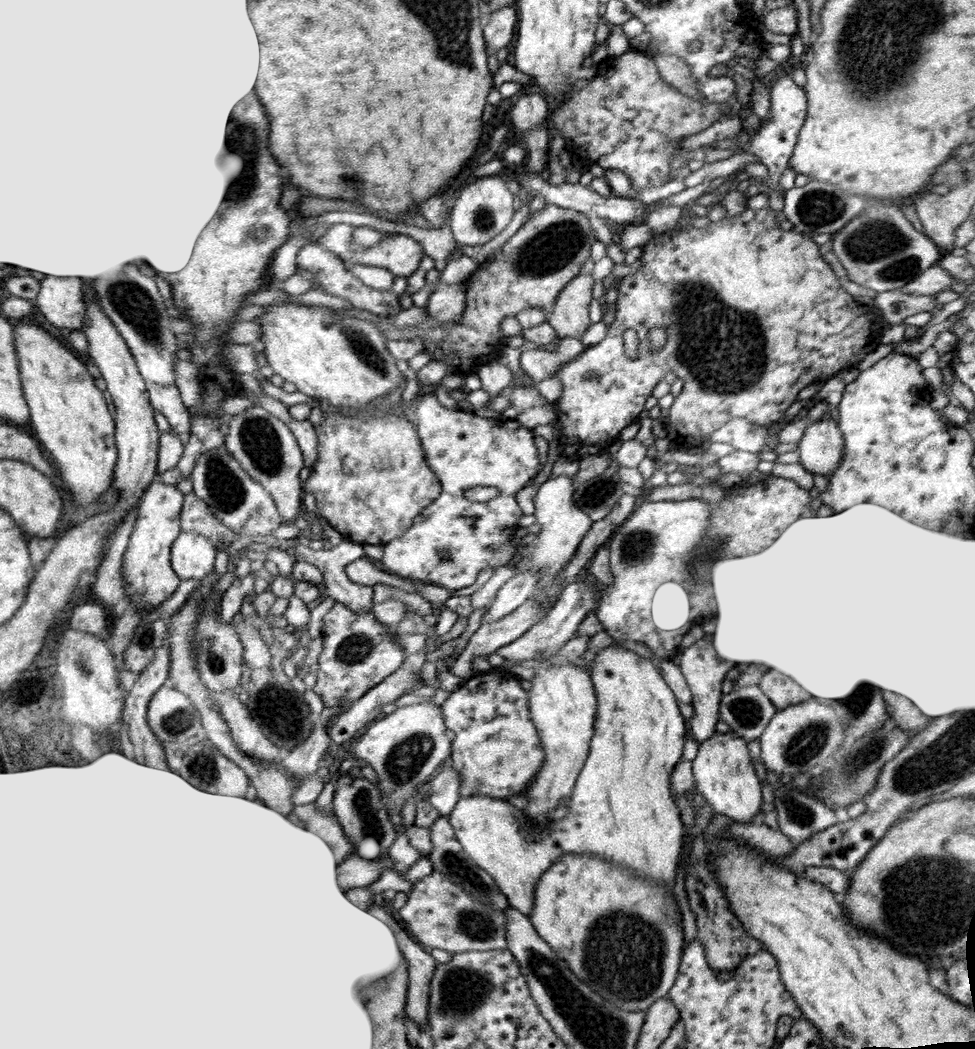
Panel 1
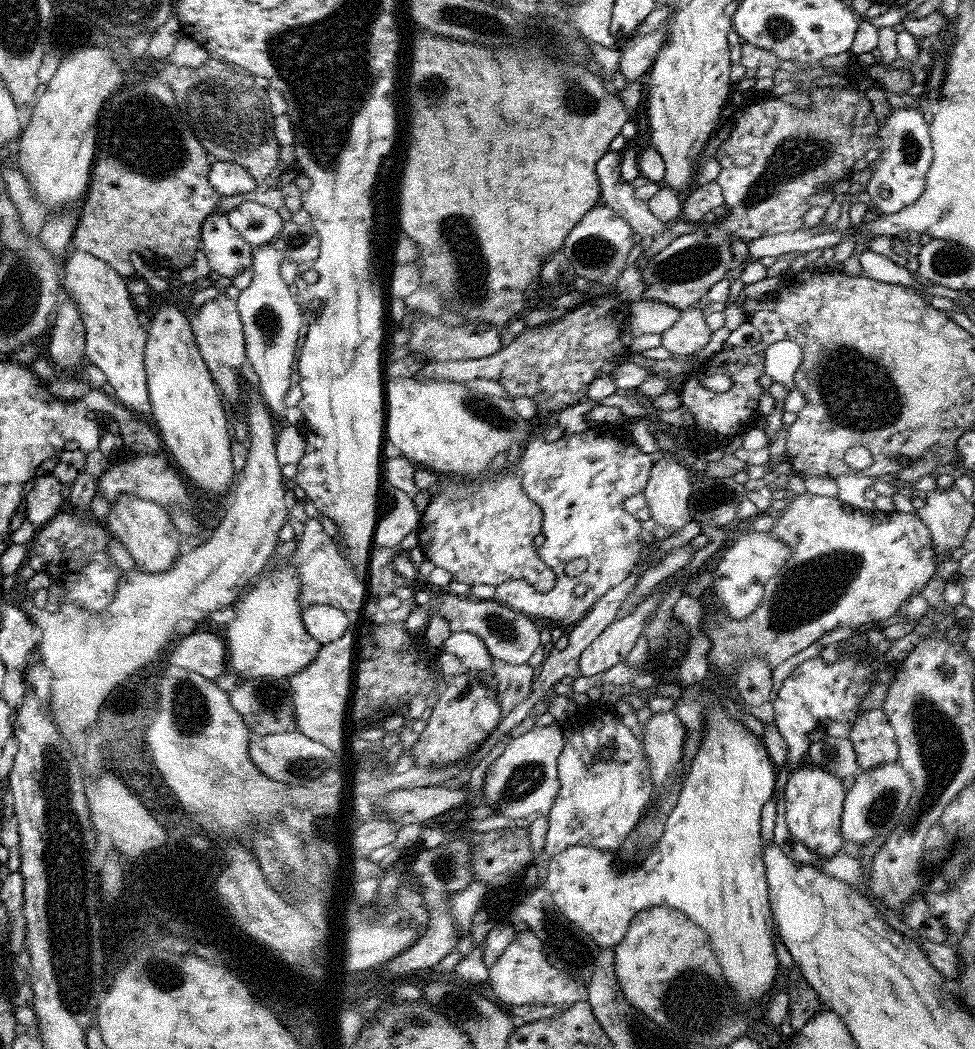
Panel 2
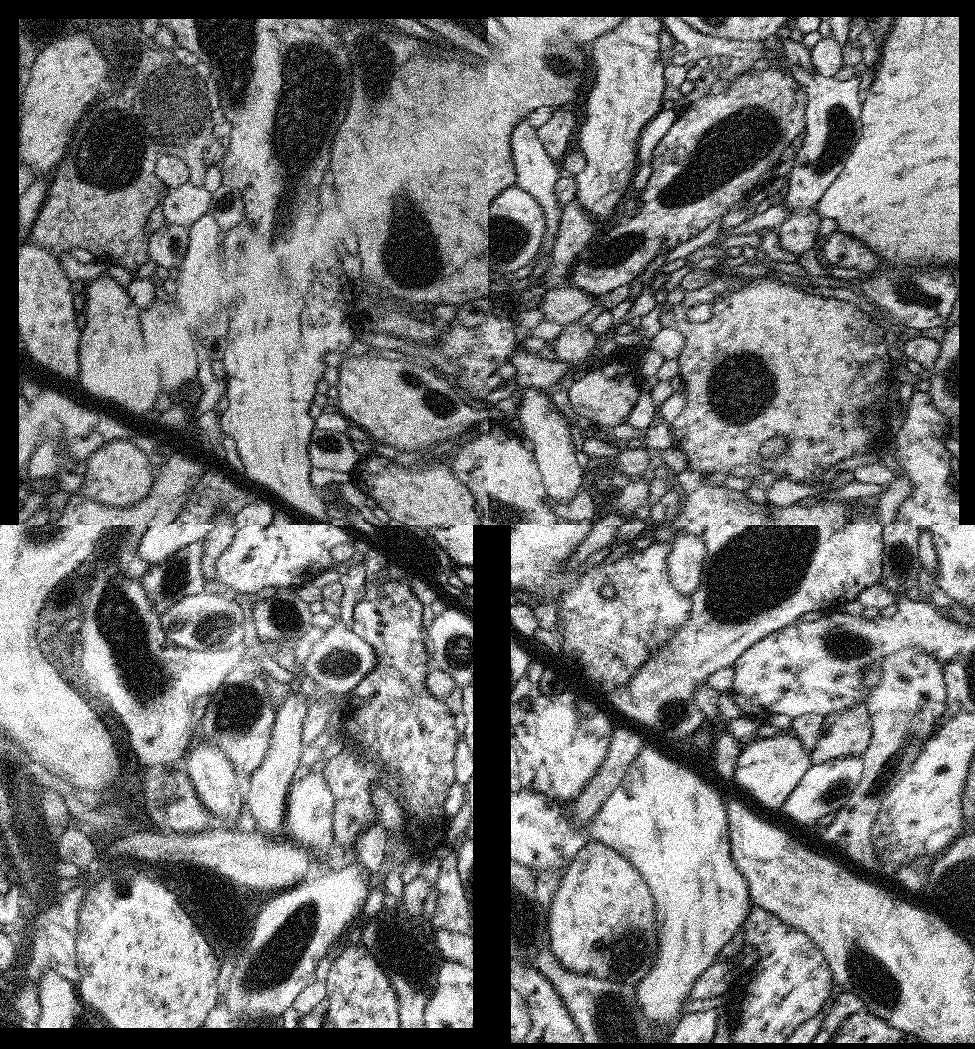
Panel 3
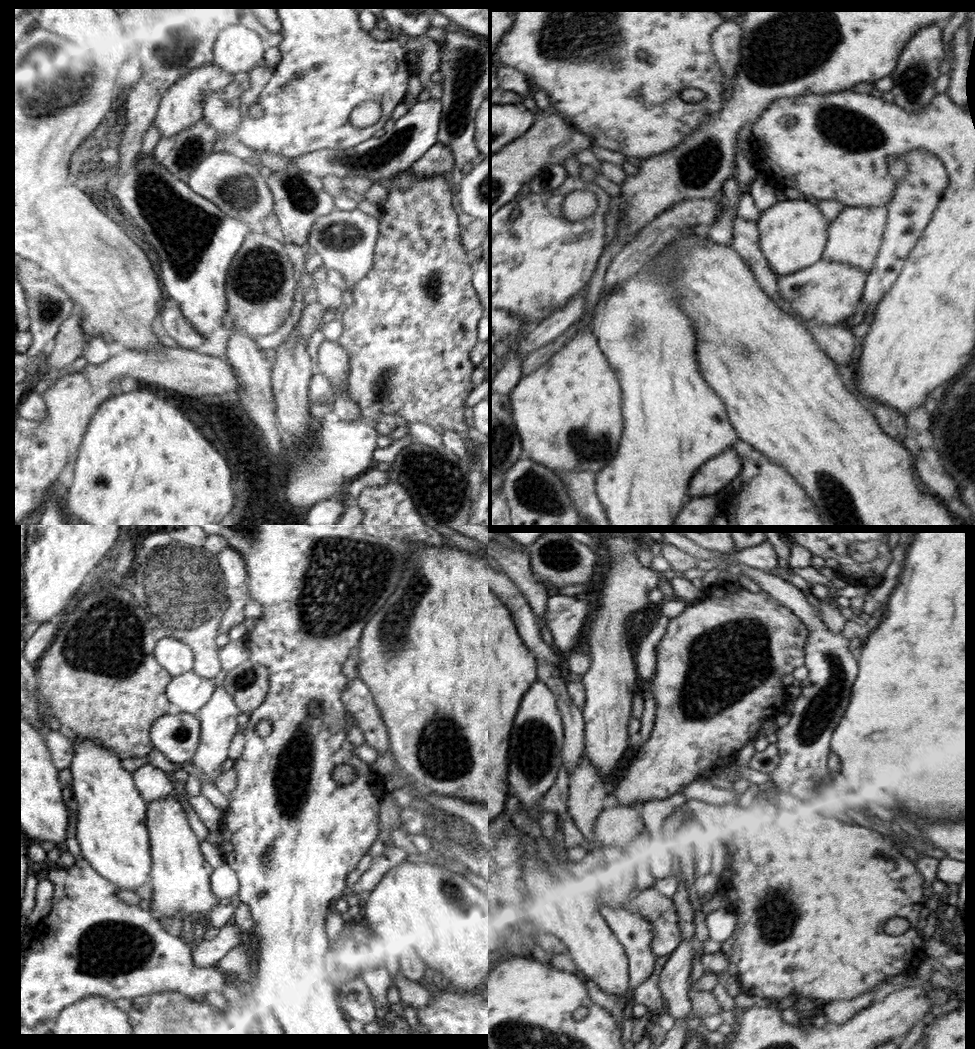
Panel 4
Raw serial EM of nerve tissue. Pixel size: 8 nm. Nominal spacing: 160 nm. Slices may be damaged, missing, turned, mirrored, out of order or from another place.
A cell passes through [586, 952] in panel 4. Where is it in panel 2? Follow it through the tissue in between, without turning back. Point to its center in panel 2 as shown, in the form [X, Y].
[669, 487]

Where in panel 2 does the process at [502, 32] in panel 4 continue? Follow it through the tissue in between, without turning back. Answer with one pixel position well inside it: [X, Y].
[486, 533]

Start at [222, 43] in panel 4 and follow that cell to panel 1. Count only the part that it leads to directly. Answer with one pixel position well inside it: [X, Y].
[193, 556]

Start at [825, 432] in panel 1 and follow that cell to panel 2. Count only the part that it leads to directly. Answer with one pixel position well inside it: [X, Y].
[951, 517]

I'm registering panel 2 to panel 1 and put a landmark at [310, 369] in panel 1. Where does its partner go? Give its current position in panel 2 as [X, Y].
[407, 423]

